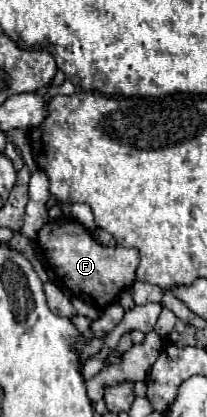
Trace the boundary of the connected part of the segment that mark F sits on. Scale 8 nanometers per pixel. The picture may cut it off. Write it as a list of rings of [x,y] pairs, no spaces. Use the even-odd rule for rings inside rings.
[[[64,216],[56,222],[48,222],[38,234],[38,246],[42,248],[46,262],[60,276],[66,288],[76,298],[84,300],[86,304],[98,310],[106,310],[114,300],[120,298],[120,292],[126,286],[132,286],[136,280],[134,272],[140,262],[138,250],[122,246],[102,246],[80,222],[76,222],[70,216]]]

